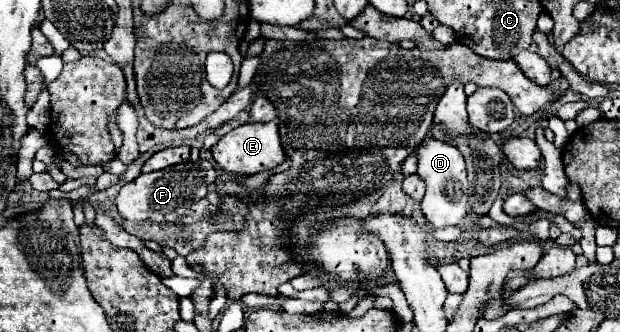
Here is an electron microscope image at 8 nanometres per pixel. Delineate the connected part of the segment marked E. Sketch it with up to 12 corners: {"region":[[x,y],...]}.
{"region":[[277,120],[243,124],[211,148],[219,170],[245,176],[285,162]]}

